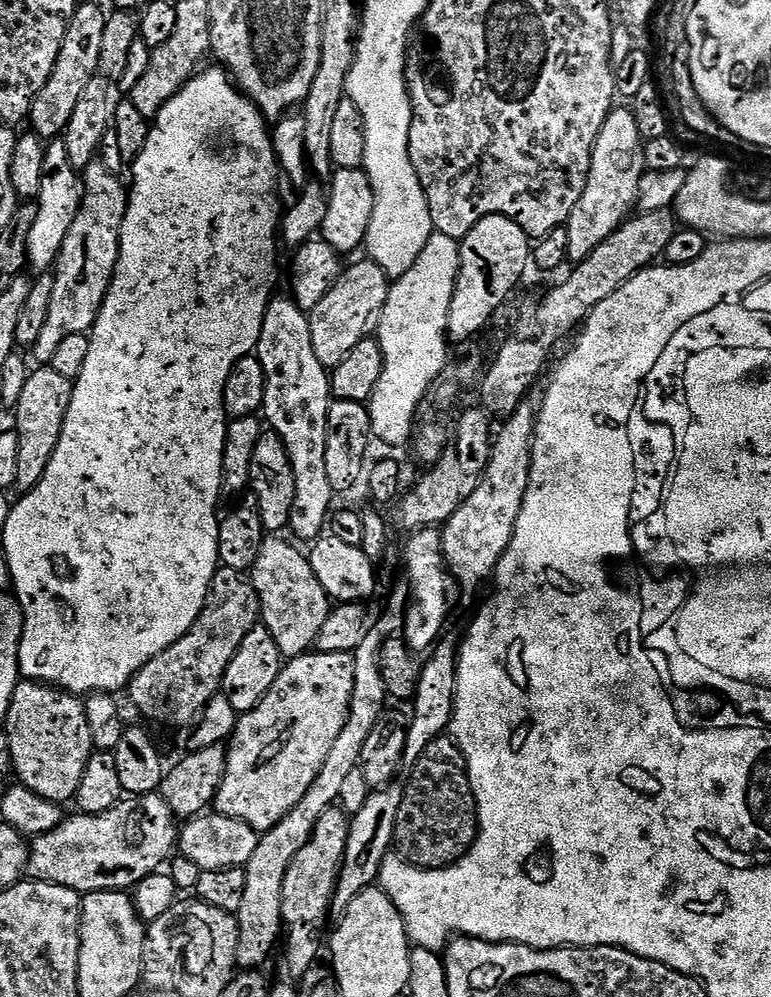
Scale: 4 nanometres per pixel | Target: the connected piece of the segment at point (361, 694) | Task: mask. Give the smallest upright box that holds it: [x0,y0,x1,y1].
[236,566,411,970]

